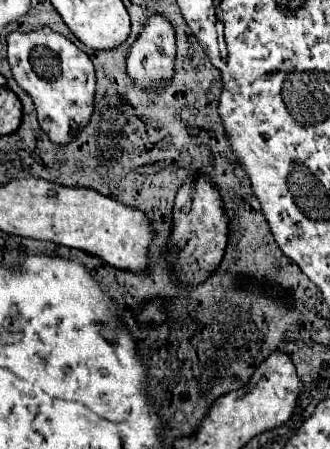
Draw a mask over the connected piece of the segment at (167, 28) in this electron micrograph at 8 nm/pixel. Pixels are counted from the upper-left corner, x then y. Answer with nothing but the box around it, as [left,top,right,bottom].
[127,16,175,88]

